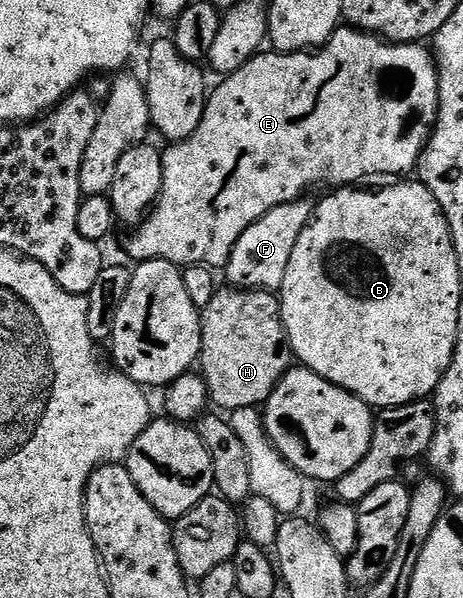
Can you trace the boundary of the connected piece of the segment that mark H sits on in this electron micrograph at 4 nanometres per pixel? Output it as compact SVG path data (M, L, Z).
M230 286L216 291L212 300L201 308L201 350L197 361L207 384L212 405L230 414L241 407L258 409L267 403L279 380L293 367L293 353L279 314L279 297L271 290L240 290Z

